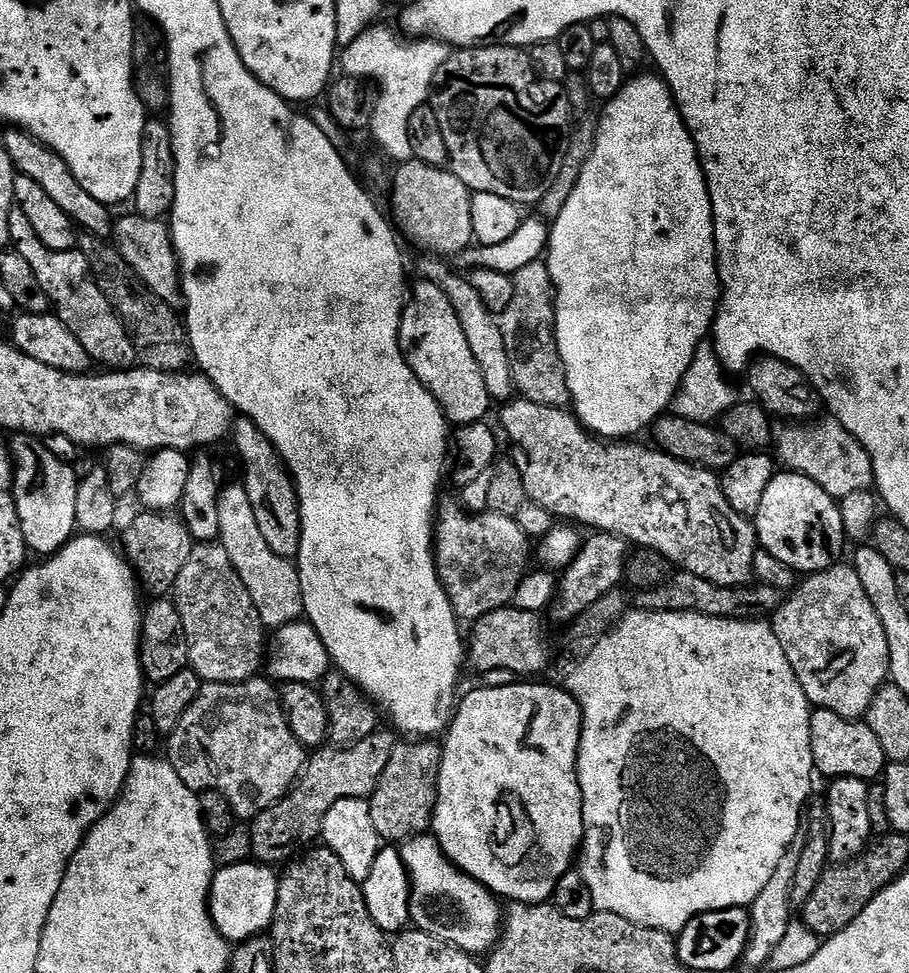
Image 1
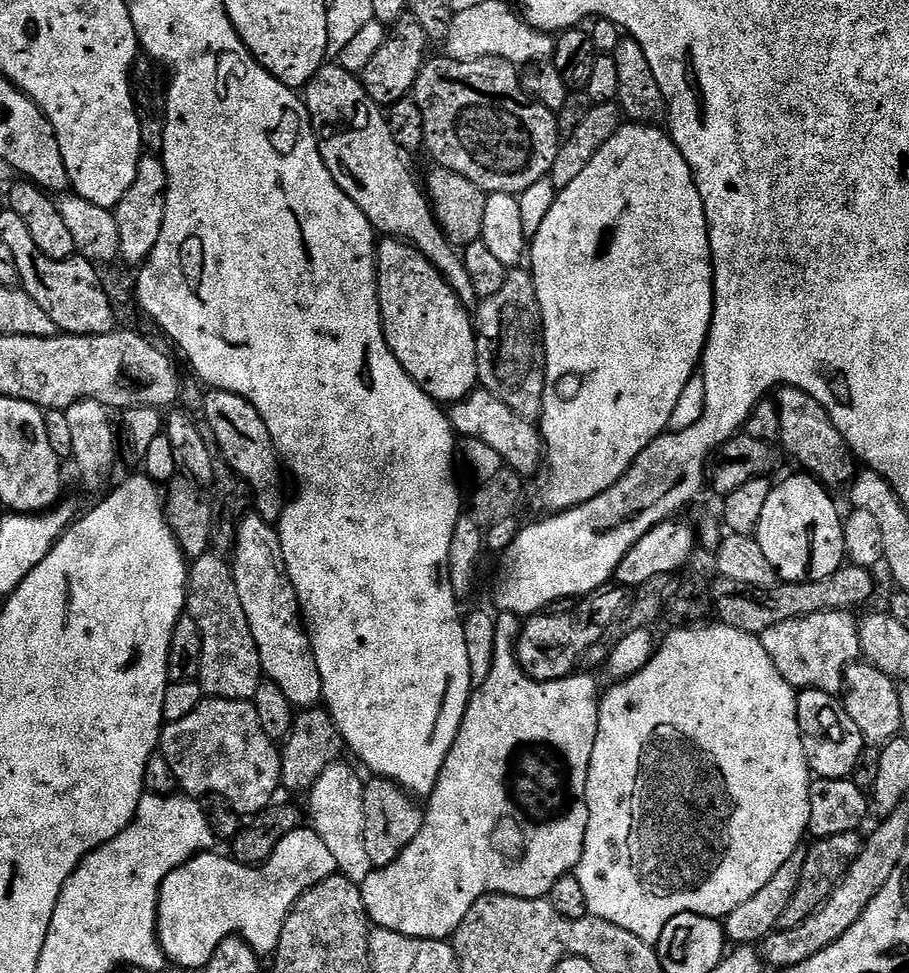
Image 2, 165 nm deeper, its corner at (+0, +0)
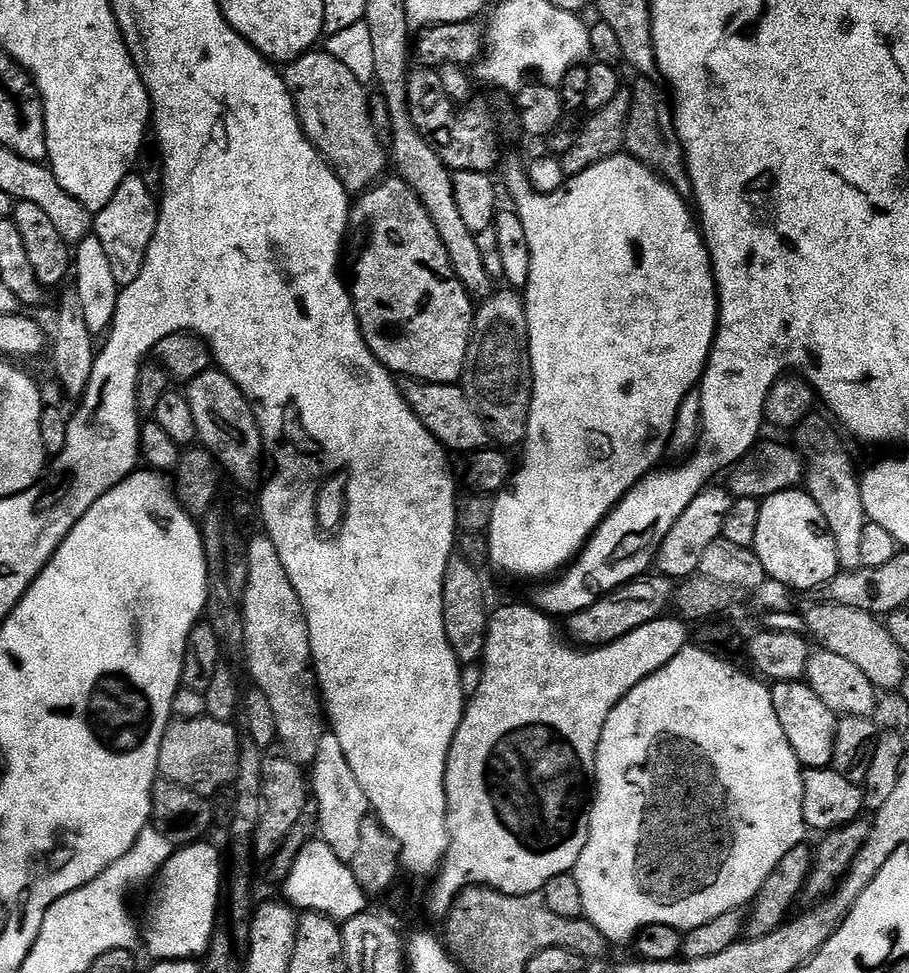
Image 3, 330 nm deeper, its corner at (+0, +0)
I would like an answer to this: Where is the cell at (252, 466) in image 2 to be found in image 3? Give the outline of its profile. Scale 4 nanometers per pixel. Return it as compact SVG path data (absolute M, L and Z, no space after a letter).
M213 370L206 374L198 374L198 378L187 381L186 395L190 402L190 411L194 413L194 426L196 427L199 443L215 456L217 465L222 466L223 471L227 475L229 472L242 487L254 487L253 489L255 489L261 483L260 463L263 460L265 463L266 449L264 447L264 439L260 433L260 427L256 421L256 415L252 409L252 403L244 397L244 392L225 372Z

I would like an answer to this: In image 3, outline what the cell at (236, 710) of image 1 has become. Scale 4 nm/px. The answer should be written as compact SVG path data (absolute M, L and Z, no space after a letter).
M207 714L196 720L173 719L162 738L159 775L207 797L229 787L240 771L242 736L236 733L235 726L232 722L216 721Z

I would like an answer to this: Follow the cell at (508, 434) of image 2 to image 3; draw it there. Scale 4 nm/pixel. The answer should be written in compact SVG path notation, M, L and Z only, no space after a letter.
M405 379L402 384L402 391L406 402L418 414L418 418L438 438L449 453L464 452L471 454L481 451L490 444L490 429L481 416L480 411L468 401L463 387L456 384L427 384L425 380Z

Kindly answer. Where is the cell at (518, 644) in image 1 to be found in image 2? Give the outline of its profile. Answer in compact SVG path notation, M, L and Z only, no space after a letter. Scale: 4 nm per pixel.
M608 586L599 592L585 596L570 612L537 614L521 623L520 636L514 641L516 657L522 670L531 680L550 682L561 680L577 671L576 663L587 654L604 636L608 627L615 625L628 611L629 589L623 586Z

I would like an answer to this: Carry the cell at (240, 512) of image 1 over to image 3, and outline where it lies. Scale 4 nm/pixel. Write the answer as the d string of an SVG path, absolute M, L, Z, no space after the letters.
M259 534L252 541L247 541L248 565L250 578L246 586L244 599L244 651L248 656L248 672L252 675L252 684L266 694L270 706L274 709L274 720L278 722L278 740L285 744L293 760L301 765L311 765L318 754L318 742L322 742L326 731L326 713L316 683L316 670L312 666L310 650L310 634L308 623L302 610L302 602L294 590L294 582L290 582L290 574L286 574L286 566L282 566L282 558L278 555L278 546L266 534Z

